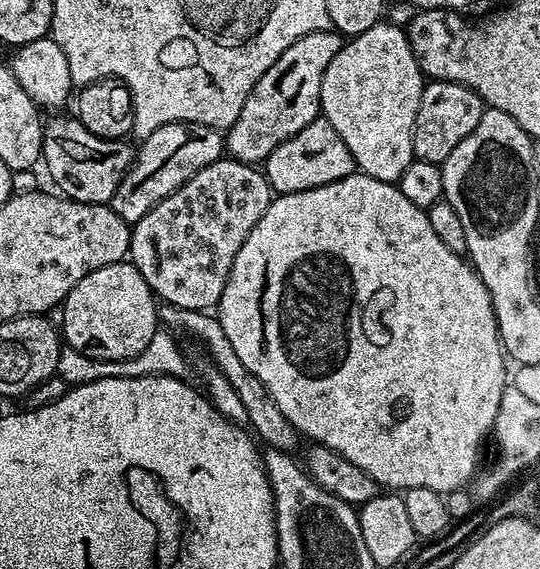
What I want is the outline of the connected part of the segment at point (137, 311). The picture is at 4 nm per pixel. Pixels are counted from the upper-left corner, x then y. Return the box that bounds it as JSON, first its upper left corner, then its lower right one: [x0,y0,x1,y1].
[60,259,159,361]

